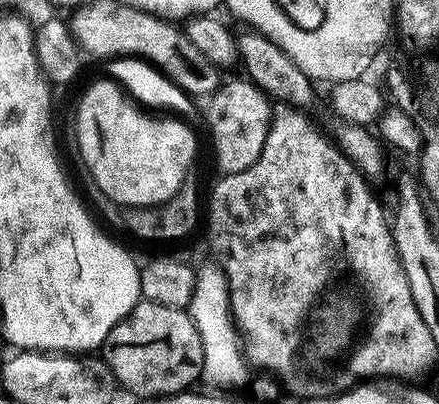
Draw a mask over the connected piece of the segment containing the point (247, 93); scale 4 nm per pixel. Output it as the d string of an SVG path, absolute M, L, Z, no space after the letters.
M248 80L242 82L222 81L208 95L209 130L213 133L213 154L222 175L243 172L263 152L263 144L269 135L271 102L258 86Z

